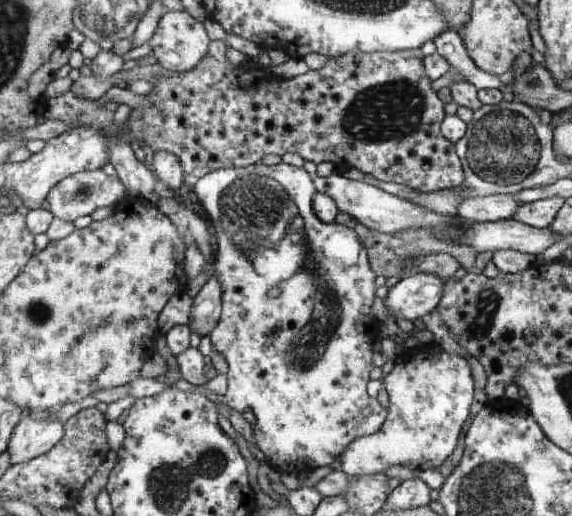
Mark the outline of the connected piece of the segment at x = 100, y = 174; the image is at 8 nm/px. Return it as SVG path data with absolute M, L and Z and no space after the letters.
M103 169L95 171L79 172L65 178L50 191L48 195L48 209L56 219L76 222L79 218L90 216L96 209L116 205L123 197L130 196L126 185L119 177L107 175Z

